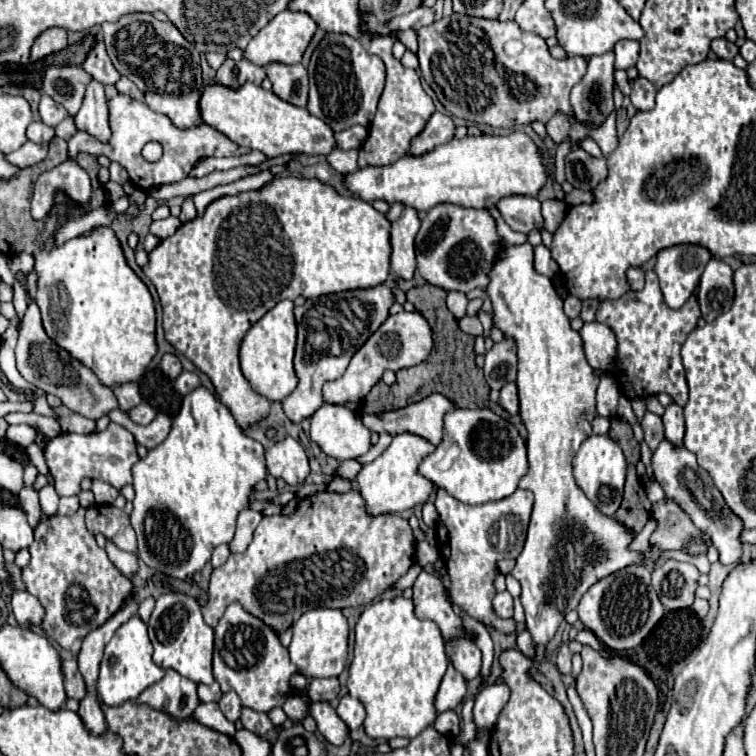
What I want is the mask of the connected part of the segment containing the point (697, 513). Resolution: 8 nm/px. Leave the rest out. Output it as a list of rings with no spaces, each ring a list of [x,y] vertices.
[[[664,439],[652,453],[652,471],[654,471],[654,479],[662,485],[666,497],[674,499],[690,515],[690,519],[696,523],[696,527],[700,527],[702,531],[706,531],[712,537],[714,547],[720,551],[720,563],[722,565],[736,563],[740,559],[740,549],[742,549],[742,543],[738,541],[742,523],[728,509],[720,491],[714,487],[710,475],[696,463],[696,455],[692,455],[688,449],[676,447],[668,439]]]

